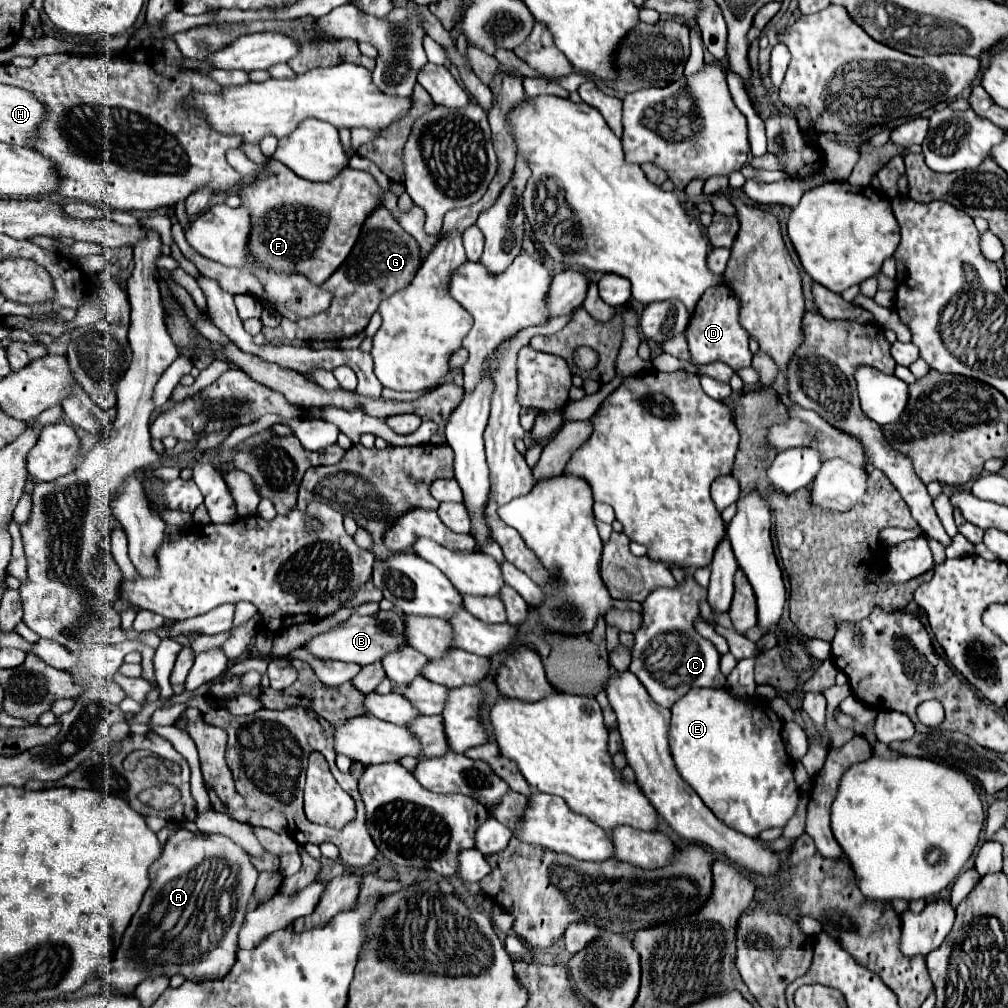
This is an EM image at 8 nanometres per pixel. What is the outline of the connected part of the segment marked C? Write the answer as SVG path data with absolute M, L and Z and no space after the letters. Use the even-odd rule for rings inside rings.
M687 576L677 588L653 590L643 602L643 626L635 632L629 670L663 708L671 708L691 688L725 688L717 648L693 628L693 622L699 620L699 600L705 598L707 590L701 588L693 576Z

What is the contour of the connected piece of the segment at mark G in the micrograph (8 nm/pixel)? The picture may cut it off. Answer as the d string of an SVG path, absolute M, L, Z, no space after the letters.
M377 208L371 218L367 218L361 236L349 256L349 260L323 284L331 290L335 300L327 312L311 316L297 322L297 338L301 340L343 340L359 334L367 328L373 312L383 298L397 290L403 290L417 270L421 268L421 252L417 240L407 234L395 216L387 208Z

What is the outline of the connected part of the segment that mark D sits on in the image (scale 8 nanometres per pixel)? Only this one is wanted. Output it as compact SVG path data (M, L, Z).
M727 284L709 288L701 296L701 300L689 320L687 332L685 332L695 364L709 364L709 362L721 360L721 362L729 364L733 370L751 366L753 354L749 350L749 334L739 324L739 310L741 310L741 302Z

